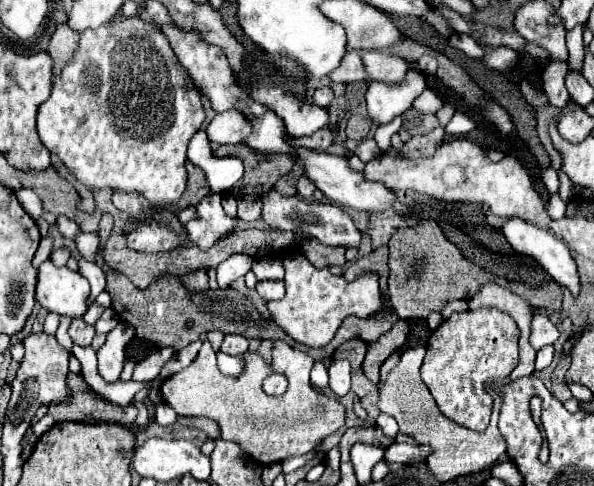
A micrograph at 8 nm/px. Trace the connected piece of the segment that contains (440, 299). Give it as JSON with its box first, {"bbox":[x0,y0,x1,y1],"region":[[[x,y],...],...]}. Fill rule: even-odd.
{"bbox":[389,219,489,319],"region":[[[433,219],[421,221],[417,227],[399,227],[389,239],[389,301],[401,319],[427,319],[431,311],[443,311],[449,301],[469,299],[481,283],[489,279],[483,269],[465,259],[457,245],[447,241],[441,227]],[[415,261],[427,261],[427,271],[421,279],[407,279],[407,269]]]}

